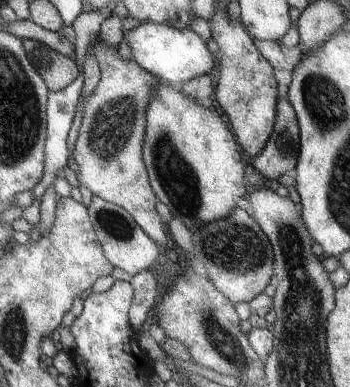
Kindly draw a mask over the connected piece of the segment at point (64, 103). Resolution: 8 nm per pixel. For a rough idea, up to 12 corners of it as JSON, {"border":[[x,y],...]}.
{"border":[[83,73],[48,95],[45,175],[32,189],[40,199],[73,153],[67,137]]}

